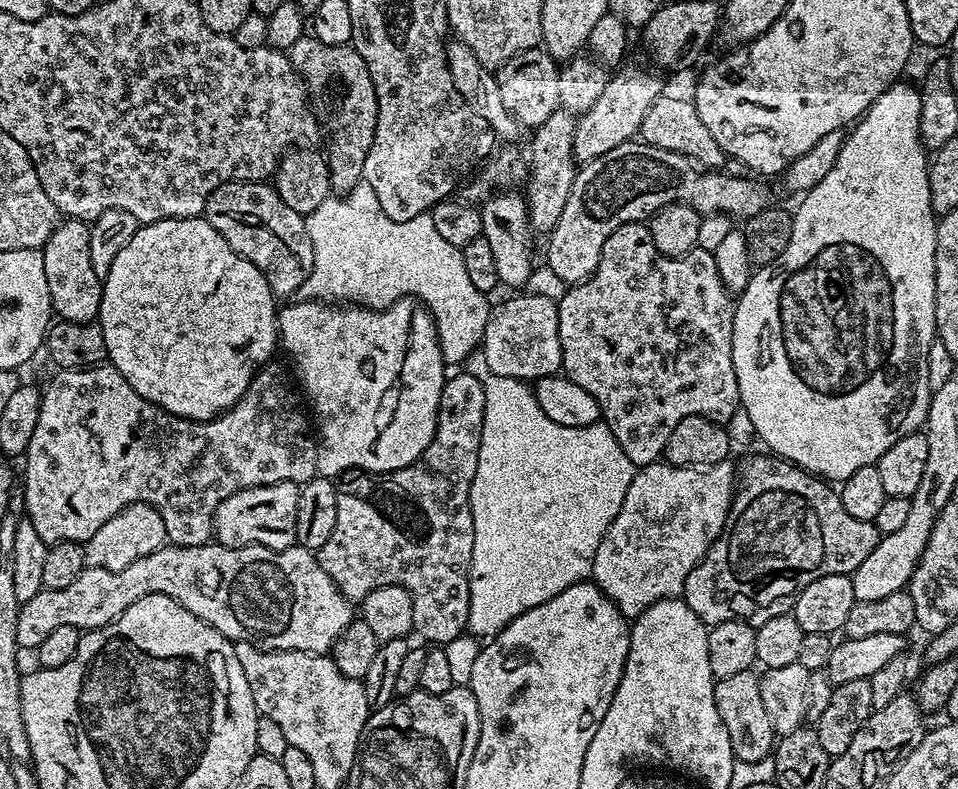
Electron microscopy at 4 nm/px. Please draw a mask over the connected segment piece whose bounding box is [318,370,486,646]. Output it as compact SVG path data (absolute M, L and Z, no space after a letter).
M466 370L460 372L457 376L449 375L444 382L442 390L442 398L438 406L438 414L436 415L436 433L430 442L430 446L426 446L426 450L419 456L410 466L399 468L393 472L377 472L375 474L352 474L347 477L348 480L342 483L336 490L336 505L338 506L338 518L334 518L334 530L330 534L330 538L326 538L326 542L318 549L318 559L322 570L326 570L326 574L330 574L330 578L334 582L334 586L338 586L338 590L347 600L353 602L362 602L374 590L378 590L382 586L402 586L412 596L414 602L414 632L418 637L429 640L427 643L432 646L448 646L451 640L456 640L460 635L465 635L468 626L468 615L470 614L470 586L468 585L468 567L470 566L470 558L474 550L474 518L472 517L472 507L470 506L470 486L474 482L474 474L478 470L478 450L482 442L482 422L486 414L486 394L482 382L478 382L478 378L474 378Z

